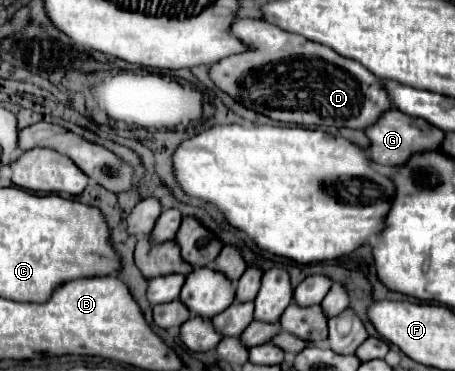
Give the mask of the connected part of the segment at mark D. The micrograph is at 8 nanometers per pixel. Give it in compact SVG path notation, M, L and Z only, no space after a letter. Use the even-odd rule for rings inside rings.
M234 20L230 26L230 34L248 46L246 52L228 56L210 66L210 80L216 84L218 90L232 96L244 108L270 116L272 120L286 122L286 124L304 124L304 126L348 126L362 130L376 122L376 118L390 108L388 96L382 90L380 78L376 78L370 70L366 70L360 62L342 58L332 48L310 42L300 34L284 32L278 26L268 24L266 20Z

